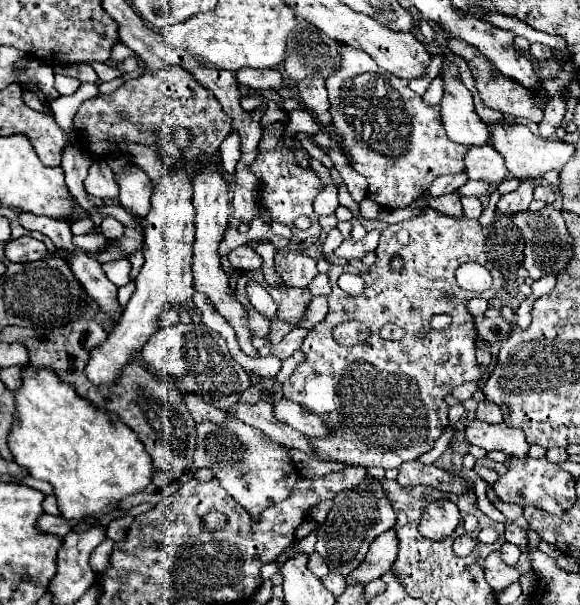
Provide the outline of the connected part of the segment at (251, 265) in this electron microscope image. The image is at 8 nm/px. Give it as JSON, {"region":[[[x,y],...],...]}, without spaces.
{"region":[[[248,245],[236,247],[230,253],[230,263],[232,263],[232,267],[242,269],[242,271],[258,271],[258,269],[262,269],[262,257],[254,249],[250,249]]]}

